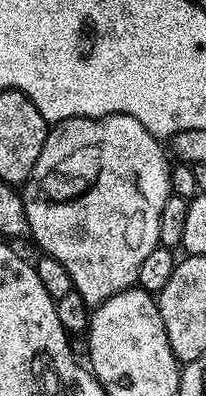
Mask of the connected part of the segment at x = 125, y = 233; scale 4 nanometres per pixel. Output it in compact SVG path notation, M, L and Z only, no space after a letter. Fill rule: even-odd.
M103 115L101 119L63 119L61 123L51 126L47 130L44 149L40 149L36 169L32 169L32 173L21 188L24 213L28 217L30 226L29 238L34 238L43 247L41 250L45 254L56 257L56 261L60 261L60 265L64 265L64 269L68 269L74 282L74 290L78 291L89 305L108 301L108 297L135 286L138 281L140 264L147 259L148 253L152 253L152 249L156 249L160 245L158 241L160 213L164 209L164 201L168 201L168 197L172 194L170 185L172 163L168 155L168 160L166 160L166 155L158 143L161 143L159 136L148 133L148 129L144 129L144 125L140 125L140 121L136 121L136 117L131 115Z

